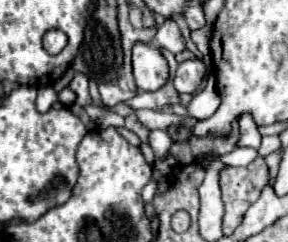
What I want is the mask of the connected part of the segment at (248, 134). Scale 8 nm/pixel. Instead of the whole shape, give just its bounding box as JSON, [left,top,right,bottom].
[236,115,262,149]

